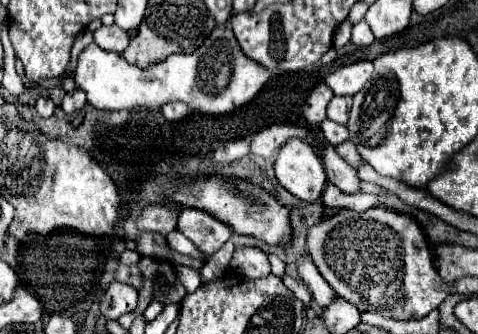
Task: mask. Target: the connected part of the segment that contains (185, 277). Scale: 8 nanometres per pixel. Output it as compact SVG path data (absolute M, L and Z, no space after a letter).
M176 265L177 279L183 284L188 293L194 292L200 285L200 271L187 266Z

